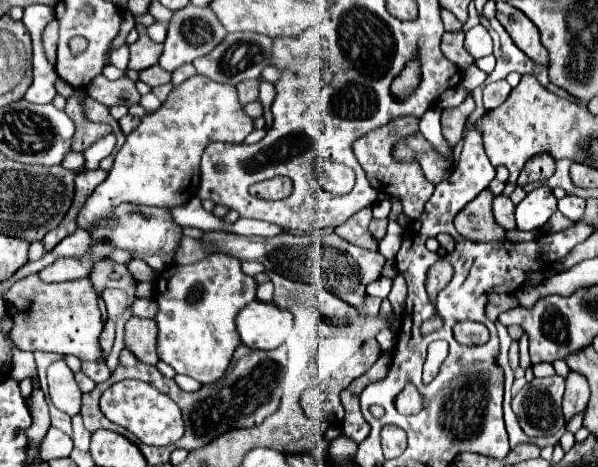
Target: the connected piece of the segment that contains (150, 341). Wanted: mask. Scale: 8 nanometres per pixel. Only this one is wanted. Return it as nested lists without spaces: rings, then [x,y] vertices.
[[[129,318],[125,324],[125,348],[139,362],[157,364],[157,324],[145,318]]]

